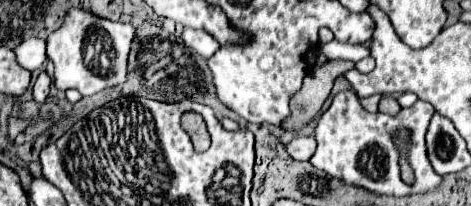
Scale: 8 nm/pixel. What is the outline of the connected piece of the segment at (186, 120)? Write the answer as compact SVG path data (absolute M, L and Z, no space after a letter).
M184 113L182 115L182 127L190 135L190 139L194 143L194 149L206 151L210 147L210 135L206 131L204 119L198 113Z

